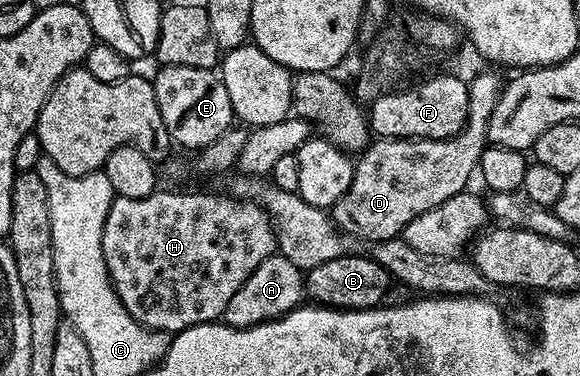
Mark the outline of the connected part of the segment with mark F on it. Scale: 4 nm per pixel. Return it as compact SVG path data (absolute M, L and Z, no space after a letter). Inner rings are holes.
M432 76L401 92L385 91L367 109L368 127L385 140L450 140L468 120L468 84L456 76Z

